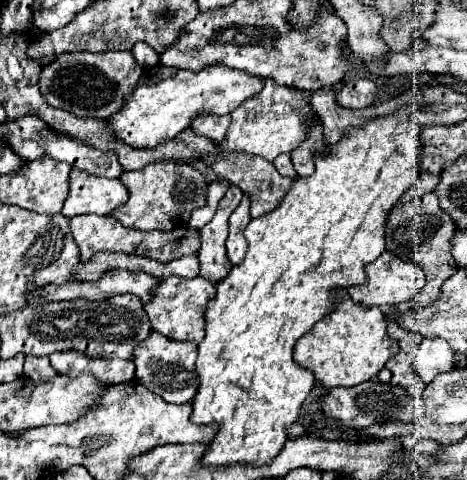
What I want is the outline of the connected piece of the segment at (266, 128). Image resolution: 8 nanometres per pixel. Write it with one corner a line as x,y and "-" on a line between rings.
266,78
262,92
252,100
244,100
244,104
240,104
240,108
232,112
232,124
220,148
226,152
246,152
262,156
268,162
272,162
278,154
290,154
304,142
312,122
318,120
316,112
312,110
310,98
312,92
308,90
280,86
272,78

